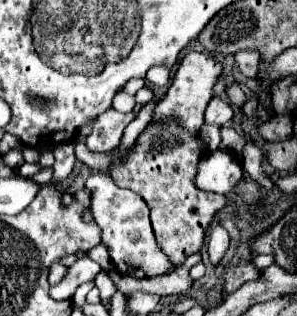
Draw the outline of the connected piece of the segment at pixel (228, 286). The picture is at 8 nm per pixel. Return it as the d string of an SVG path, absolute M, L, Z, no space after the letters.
M242 261L242 263L228 269L226 279L224 279L224 291L230 295L236 289L240 289L244 283L256 281L258 277L260 277L260 269L256 269L252 261Z

